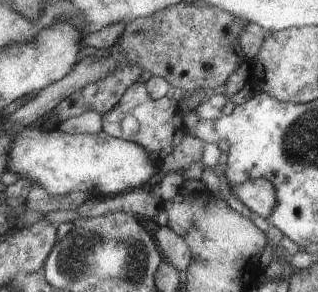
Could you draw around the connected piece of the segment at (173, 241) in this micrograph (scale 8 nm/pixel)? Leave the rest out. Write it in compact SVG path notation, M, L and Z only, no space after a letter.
M168 226L159 227L155 241L163 253L164 260L170 262L179 272L187 271L192 263L191 249L187 241Z

